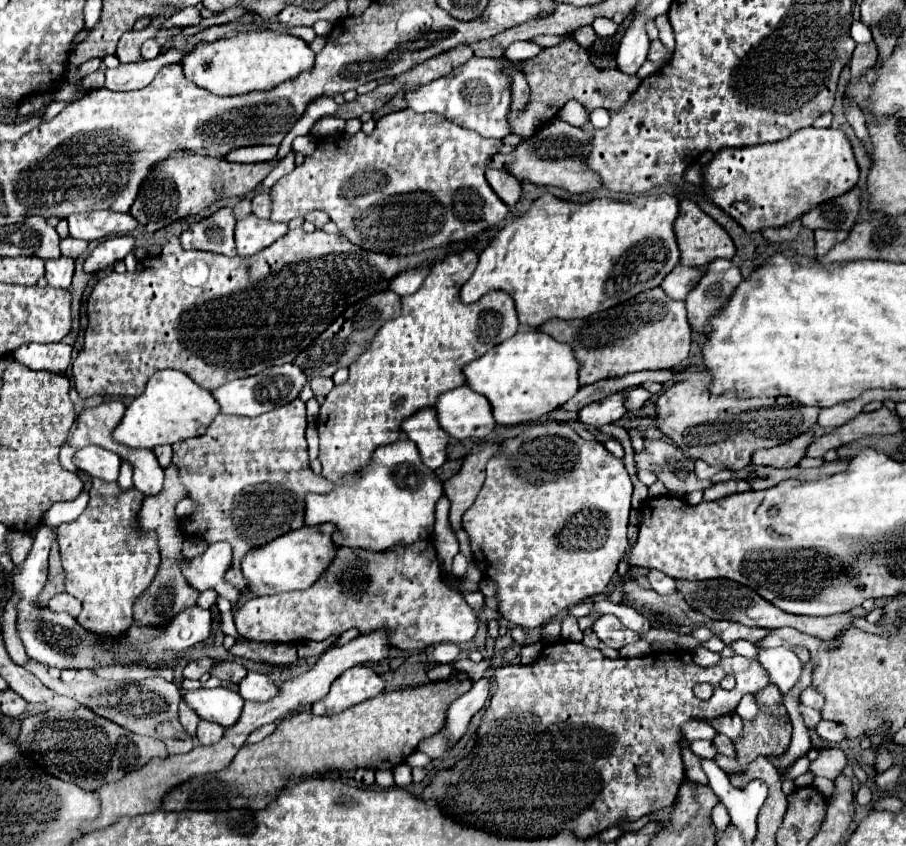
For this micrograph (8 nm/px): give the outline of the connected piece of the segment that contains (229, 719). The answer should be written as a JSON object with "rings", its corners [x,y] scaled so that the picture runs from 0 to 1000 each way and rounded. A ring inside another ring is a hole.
{"rings":[[[221,812],[214,817],[205,817],[203,829],[219,843],[221,850],[243,855],[245,859],[258,857],[269,833],[269,826],[260,817],[254,817],[249,812]]]}

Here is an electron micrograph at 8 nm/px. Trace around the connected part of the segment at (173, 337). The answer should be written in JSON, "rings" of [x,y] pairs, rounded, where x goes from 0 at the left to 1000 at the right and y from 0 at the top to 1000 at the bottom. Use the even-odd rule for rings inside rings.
{"rings":[[[320,271],[311,283],[283,301],[249,304],[230,297],[205,297],[192,278],[179,292],[177,301],[152,309],[150,320],[124,320],[104,337],[95,358],[97,389],[93,396],[93,413],[79,429],[82,455],[91,472],[102,467],[150,469],[172,439],[192,434],[203,439],[221,457],[234,462],[252,450],[283,443],[302,431],[322,429],[384,361],[428,342],[435,325],[461,313],[475,301],[477,299],[470,297],[464,304],[430,304],[395,294],[380,278]]]}

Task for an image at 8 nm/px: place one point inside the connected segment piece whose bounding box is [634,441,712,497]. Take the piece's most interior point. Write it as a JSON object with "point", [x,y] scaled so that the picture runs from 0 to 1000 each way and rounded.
{"point":[735,546]}

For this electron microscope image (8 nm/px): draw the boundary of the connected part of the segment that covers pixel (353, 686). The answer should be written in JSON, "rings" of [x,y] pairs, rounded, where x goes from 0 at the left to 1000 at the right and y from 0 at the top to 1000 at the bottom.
{"rings":[[[389,788],[380,793],[364,812],[362,822],[344,833],[347,845],[375,843],[389,833],[411,826],[424,817],[424,805],[406,788]]]}

